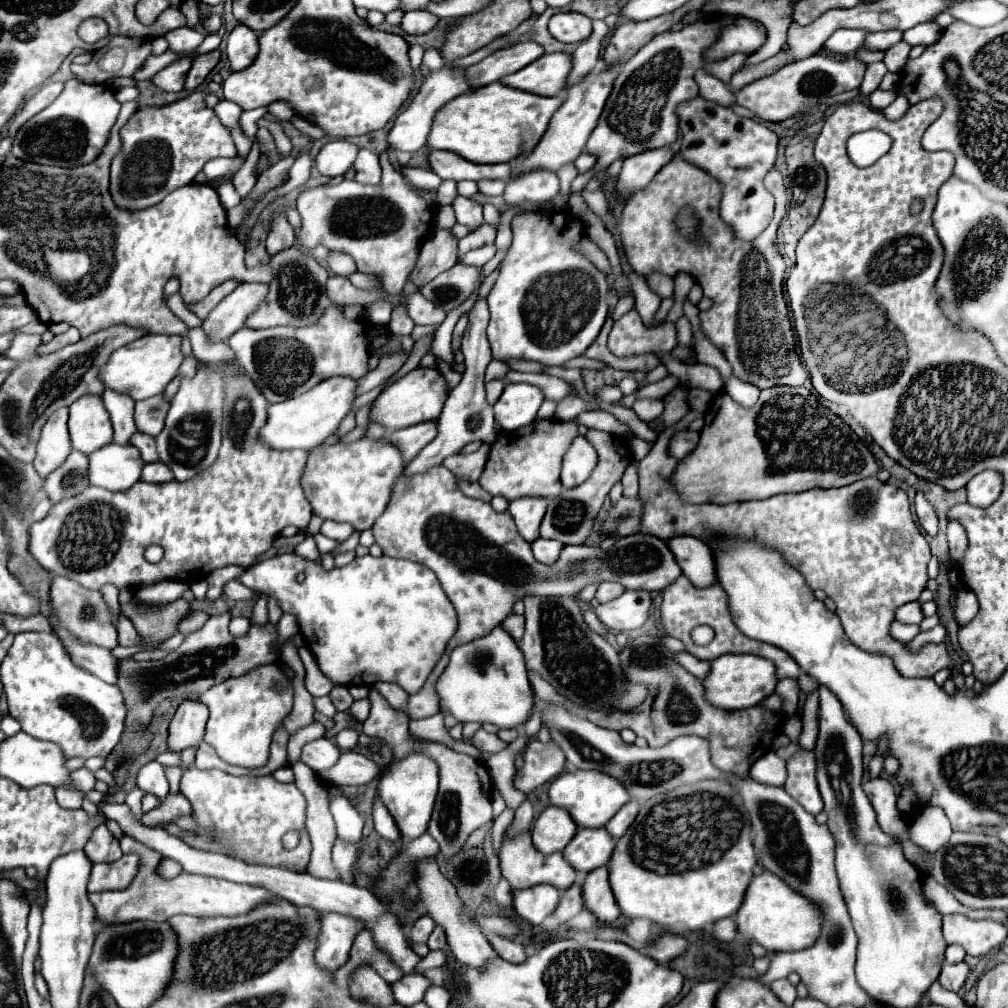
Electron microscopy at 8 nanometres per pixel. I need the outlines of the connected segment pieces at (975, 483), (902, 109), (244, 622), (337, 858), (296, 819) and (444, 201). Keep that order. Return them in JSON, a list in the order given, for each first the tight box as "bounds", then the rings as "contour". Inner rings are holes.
[{"bounds":[967,471,1003,507],"contour":[[[983,471],[979,475],[975,475],[969,483],[967,483],[967,497],[969,503],[975,507],[987,507],[991,505],[1003,487],[1003,477],[995,471]]]},{"bounds":[881,95,909,121],"contour":[[[897,95],[897,99],[891,105],[887,105],[881,113],[883,113],[885,119],[897,121],[897,119],[901,119],[907,113],[907,109],[909,109],[909,101],[903,95]]]},{"bounds":[229,617,251,637],"contour":[[[233,617],[229,623],[229,631],[233,637],[243,637],[243,633],[247,633],[249,627],[251,627],[251,621],[245,617]]]},{"bounds":[333,839,359,883],"contour":[[[335,839],[333,843],[333,863],[339,869],[339,879],[345,883],[353,883],[351,869],[357,859],[357,847],[359,847],[357,843],[349,845],[349,843],[343,843],[341,839]]]},{"bounds":[179,767,311,869],"contour":[[[191,767],[183,773],[179,791],[192,803],[195,821],[201,825],[211,825],[211,831],[201,831],[199,835],[223,841],[241,861],[281,869],[307,867],[311,855],[311,841],[305,831],[307,803],[295,783],[279,783],[271,775],[235,777],[219,769],[201,771]],[[289,831],[299,833],[299,843],[293,849],[283,847],[283,835]]]},{"bounds":[437,180,458,205],"contour":[[[452,180],[452,185],[440,185],[437,197],[440,205],[451,205],[458,195],[456,182]]]}]

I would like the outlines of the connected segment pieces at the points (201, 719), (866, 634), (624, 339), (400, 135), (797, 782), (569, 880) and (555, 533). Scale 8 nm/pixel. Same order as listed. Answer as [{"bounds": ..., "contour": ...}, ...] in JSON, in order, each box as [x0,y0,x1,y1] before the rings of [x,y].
[{"bounds":[169,701,207,753],"contour":[[[185,701],[177,707],[175,717],[169,725],[169,751],[181,753],[187,747],[197,749],[205,735],[207,709],[199,705],[199,701]]]},{"bounds":[637,411,955,677],"contour":[[[689,411],[675,427],[663,431],[651,453],[637,463],[639,497],[643,503],[639,533],[649,533],[663,541],[673,535],[693,535],[703,541],[709,541],[713,535],[757,537],[781,551],[803,573],[811,589],[823,589],[835,601],[843,629],[859,649],[887,655],[903,677],[933,677],[943,667],[955,667],[945,643],[925,645],[923,651],[911,653],[889,635],[895,609],[903,603],[917,601],[925,589],[929,579],[927,563],[931,559],[929,545],[913,523],[909,499],[903,489],[871,477],[839,489],[809,489],[763,501],[727,505],[683,503],[671,483],[677,461],[669,457],[667,445],[673,431],[687,429],[697,417],[701,417],[699,411]]]},{"bounds":[609,309,677,357],"contour":[[[631,309],[629,313],[625,313],[613,325],[613,329],[609,333],[609,349],[617,357],[629,357],[629,355],[637,355],[637,353],[671,353],[675,347],[677,347],[675,324],[665,321],[660,327],[647,329],[635,309]]]},{"bounds":[387,65,469,151],"contour":[[[445,65],[441,71],[431,73],[425,79],[425,83],[421,85],[421,89],[415,95],[415,99],[409,103],[409,107],[397,115],[397,119],[393,123],[393,129],[389,133],[389,139],[387,139],[389,145],[393,149],[399,149],[399,151],[419,151],[427,143],[427,137],[429,137],[429,131],[431,131],[431,123],[433,123],[435,113],[447,101],[451,101],[457,95],[463,95],[467,89],[469,89],[469,85],[465,81],[465,71],[455,71],[449,65]]]},{"bounds":[785,749,823,815],"contour":[[[799,749],[793,759],[787,761],[785,791],[809,813],[817,815],[823,811],[823,801],[815,781],[815,755]]]},{"bounds":[501,833,577,891],"contour":[[[521,833],[515,839],[503,839],[503,847],[501,847],[501,873],[503,877],[509,881],[513,891],[521,891],[539,883],[549,883],[555,885],[557,889],[567,889],[575,883],[577,879],[577,871],[565,861],[563,853],[551,853],[551,855],[543,855],[535,849],[531,833]]]},{"bounds":[543,429,633,545],"contour":[[[591,429],[587,433],[587,439],[597,449],[599,463],[597,463],[595,471],[591,473],[591,477],[583,485],[579,485],[575,489],[563,489],[563,493],[559,497],[555,497],[555,499],[549,501],[547,513],[543,517],[543,537],[545,539],[555,539],[555,541],[561,541],[565,545],[585,543],[587,537],[593,531],[595,517],[597,517],[597,513],[599,513],[605,497],[609,495],[611,487],[621,481],[625,469],[633,461],[631,449],[629,449],[629,445],[627,445],[627,441],[623,437],[619,437],[619,447],[617,447],[617,439],[613,435],[609,435],[609,433],[605,433],[605,431]]]}]

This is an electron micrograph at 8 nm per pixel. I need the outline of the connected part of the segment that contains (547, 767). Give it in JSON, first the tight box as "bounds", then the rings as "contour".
{"bounds":[513,739,565,793],"contour":[[[537,739],[529,741],[523,757],[525,757],[525,763],[513,777],[513,787],[517,791],[531,793],[539,785],[563,773],[565,757],[563,757],[563,751],[559,751],[559,747],[553,741],[549,741],[547,745],[543,745]]]}

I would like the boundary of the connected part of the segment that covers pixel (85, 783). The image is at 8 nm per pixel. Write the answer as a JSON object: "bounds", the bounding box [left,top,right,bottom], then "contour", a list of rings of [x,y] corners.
{"bounds":[71,769,95,787],"contour":[[[79,769],[71,777],[75,777],[75,783],[79,787],[95,787],[95,775],[89,769]]]}

